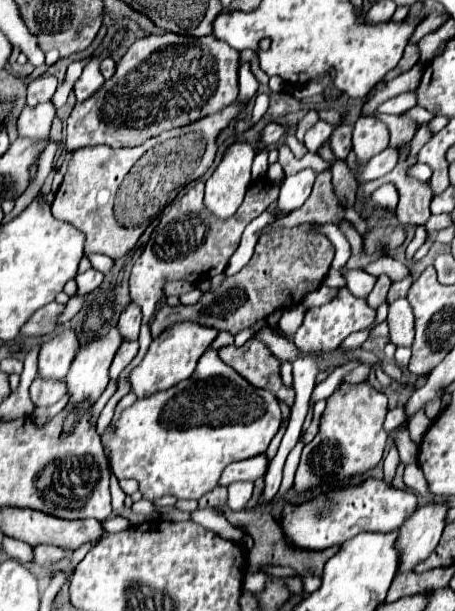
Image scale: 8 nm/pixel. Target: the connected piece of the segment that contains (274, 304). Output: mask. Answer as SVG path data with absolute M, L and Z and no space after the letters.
M309 223L293 229L273 229L261 235L255 255L239 273L227 275L215 291L203 293L195 305L163 305L155 313L151 335L157 337L163 329L179 321L195 321L217 331L229 331L231 335L237 335L239 331L269 317L273 311L287 309L301 301L307 293L319 289L331 267L333 253L335 249L331 241L321 231L315 231Z

